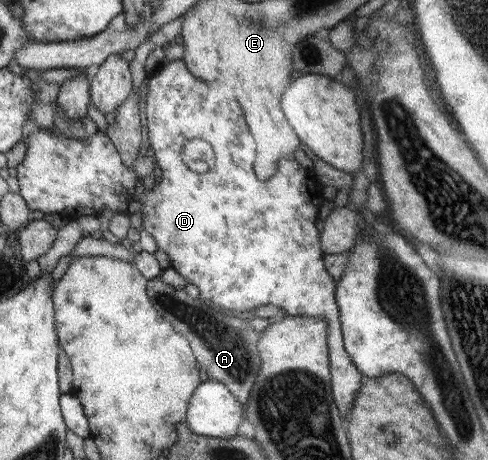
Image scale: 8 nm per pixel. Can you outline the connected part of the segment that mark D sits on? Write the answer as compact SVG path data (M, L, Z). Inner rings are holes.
M164 61L154 72L150 73L146 79L145 86L147 92L145 94L145 118L146 118L146 134L149 136L150 153L154 155L155 162L159 165L159 170L162 171L159 174L159 183L150 189L144 191L142 187L142 181L139 176L136 176L133 170L128 170L126 166L123 166L121 159L118 157L117 151L114 149L112 142L106 137L105 134L96 131L89 138L83 139L69 139L66 136L60 134L60 132L54 132L53 135L50 131L40 129L37 133L30 134L26 140L28 141L29 147L26 149L24 159L16 166L16 179L19 187L19 194L25 201L27 208L30 211L39 210L39 212L45 214L51 214L51 212L57 212L64 215L67 218L76 218L79 216L99 216L103 209L111 209L114 214L121 213L129 216L132 213L142 212L142 229L145 230L149 235L152 236L155 241L156 248L162 250L169 257L171 262L170 268L173 268L177 274L182 276L185 281L189 284L195 285L199 290L199 298L210 305L215 305L221 310L233 310L233 312L246 312L253 311L259 306L277 306L279 310L283 310L285 315L289 316L304 316L304 317L321 317L324 321L327 321L327 348L328 348L328 359L329 359L329 372L330 372L330 384L332 390L332 398L335 407L339 410L340 415L343 417L347 416L347 412L351 411L351 404L355 401L355 395L359 392L361 385L362 374L355 368L352 363L350 356L345 352L342 342L342 333L340 330L340 324L338 317L338 306L335 302L335 281L327 274L325 267L323 266L323 252L320 249L320 232L315 228L315 219L318 218L318 210L323 201L321 196L320 184L314 179L313 172L305 169L305 167L299 166L297 161L291 156L289 160L281 160L279 162L279 170L277 174L273 176L279 178L279 198L277 202L269 202L267 198L267 184L269 182L259 182L251 170L251 162L253 162L253 138L249 136L247 132L247 126L245 126L244 116L241 116L241 107L238 102L235 102L235 96L231 92L229 86L225 84L215 84L211 82L211 86L207 86L207 82L203 82L195 78L184 66L182 61L166 62ZM187 138L207 138L207 142L211 142L211 150L215 150L215 162L211 162L211 168L203 174L197 172L191 172L179 156L179 150L183 150L183 142L187 142Z

